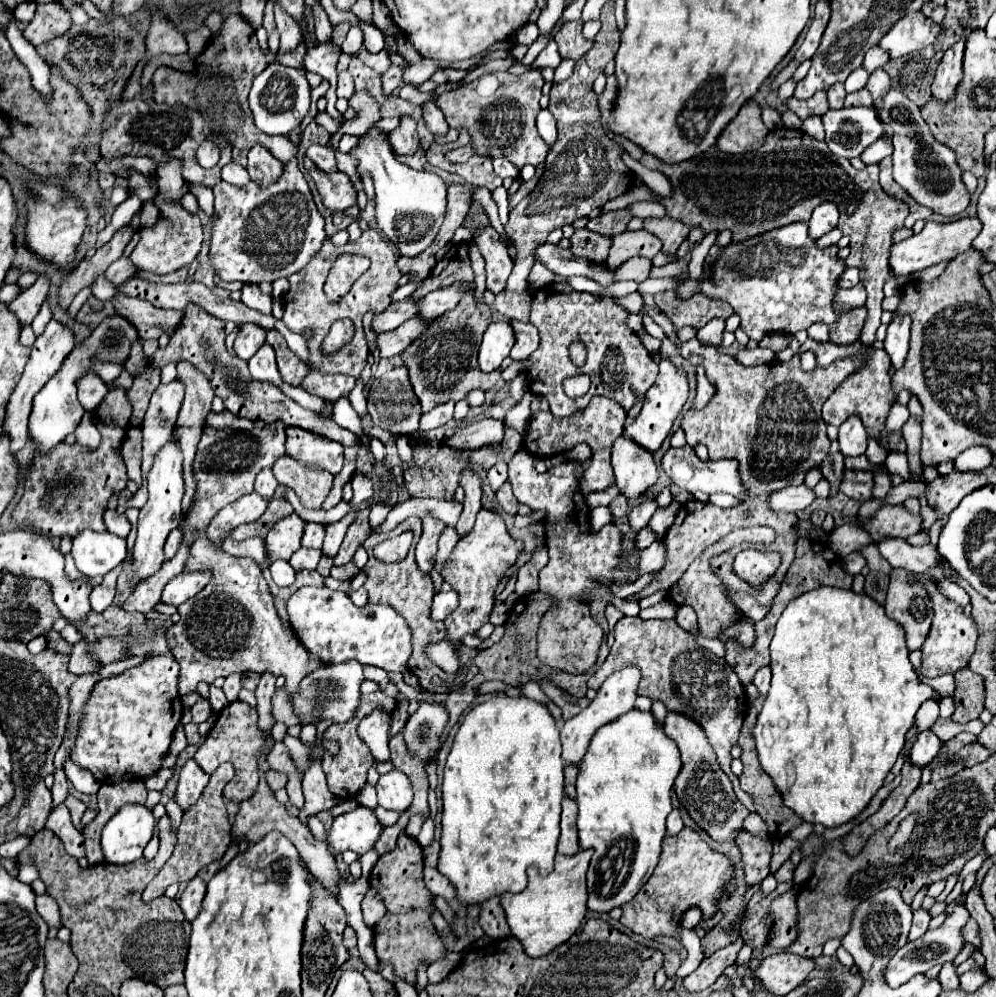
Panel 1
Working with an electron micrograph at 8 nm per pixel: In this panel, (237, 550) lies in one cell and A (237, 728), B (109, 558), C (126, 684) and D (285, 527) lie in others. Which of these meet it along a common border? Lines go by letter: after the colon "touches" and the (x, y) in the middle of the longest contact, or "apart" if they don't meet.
A: apart
B: apart
C: apart
D: touches (265, 551)

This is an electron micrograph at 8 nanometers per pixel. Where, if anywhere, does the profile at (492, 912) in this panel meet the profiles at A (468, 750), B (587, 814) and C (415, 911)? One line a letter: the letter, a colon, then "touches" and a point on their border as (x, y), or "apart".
A: touches (488, 900)
B: apart
C: apart

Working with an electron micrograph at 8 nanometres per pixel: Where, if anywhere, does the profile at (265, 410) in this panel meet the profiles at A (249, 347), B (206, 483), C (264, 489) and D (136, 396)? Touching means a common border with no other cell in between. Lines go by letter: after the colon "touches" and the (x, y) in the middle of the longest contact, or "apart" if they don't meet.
A: touches (241, 358)
B: touches (254, 420)
C: apart
D: touches (155, 366)

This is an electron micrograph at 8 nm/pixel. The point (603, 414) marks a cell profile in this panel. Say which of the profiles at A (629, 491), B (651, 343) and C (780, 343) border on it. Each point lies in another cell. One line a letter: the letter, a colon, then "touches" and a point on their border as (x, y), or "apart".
A: touches (610, 460)
B: apart
C: apart

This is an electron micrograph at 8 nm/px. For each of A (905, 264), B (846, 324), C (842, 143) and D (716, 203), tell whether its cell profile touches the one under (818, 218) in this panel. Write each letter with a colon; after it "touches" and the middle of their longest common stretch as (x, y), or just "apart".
A: apart
B: touches (808, 234)
C: apart
D: touches (830, 203)

